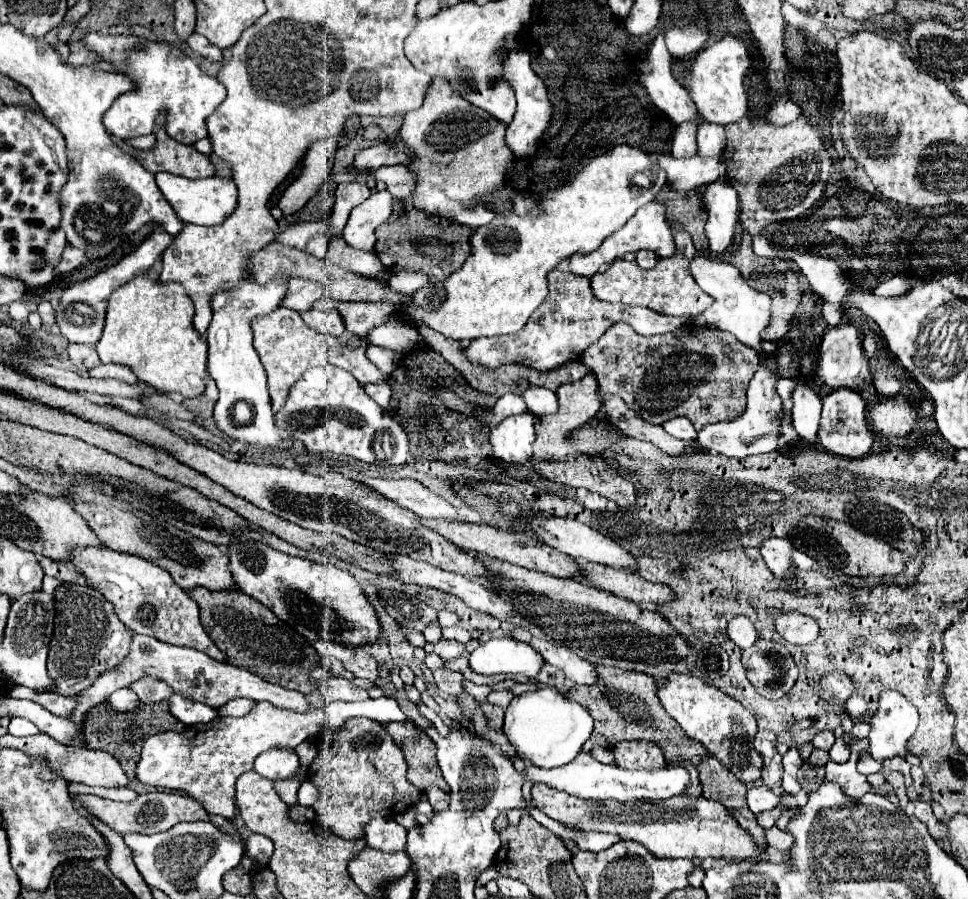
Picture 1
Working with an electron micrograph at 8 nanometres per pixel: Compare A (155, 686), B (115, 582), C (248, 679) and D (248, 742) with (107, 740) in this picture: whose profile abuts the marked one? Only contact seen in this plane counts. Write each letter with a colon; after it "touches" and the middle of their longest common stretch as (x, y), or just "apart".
A: touches (154, 703)
B: apart
C: touches (87, 711)
D: touches (141, 751)

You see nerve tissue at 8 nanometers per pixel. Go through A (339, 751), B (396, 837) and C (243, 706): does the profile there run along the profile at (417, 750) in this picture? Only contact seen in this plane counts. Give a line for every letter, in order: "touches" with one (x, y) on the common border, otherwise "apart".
A: touches (404, 759)
B: apart
C: apart

